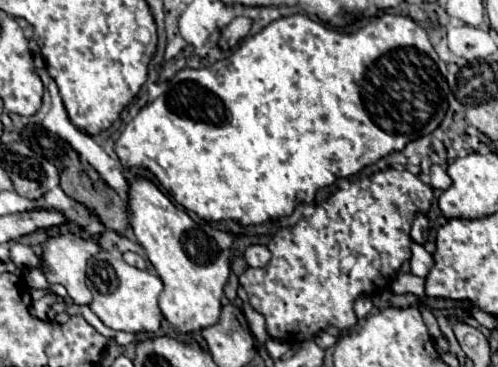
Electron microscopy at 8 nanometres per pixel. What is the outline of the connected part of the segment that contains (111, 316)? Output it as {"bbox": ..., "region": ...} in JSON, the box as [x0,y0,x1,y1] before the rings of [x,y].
{"bbox":[87,251,163,333],"region":[[[99,251],[87,263],[87,287],[93,295],[93,303],[89,303],[89,307],[107,327],[127,333],[155,333],[159,329],[163,315],[157,305],[157,297],[163,291],[163,281],[147,269],[131,267],[123,259],[115,259],[107,251]]]}

